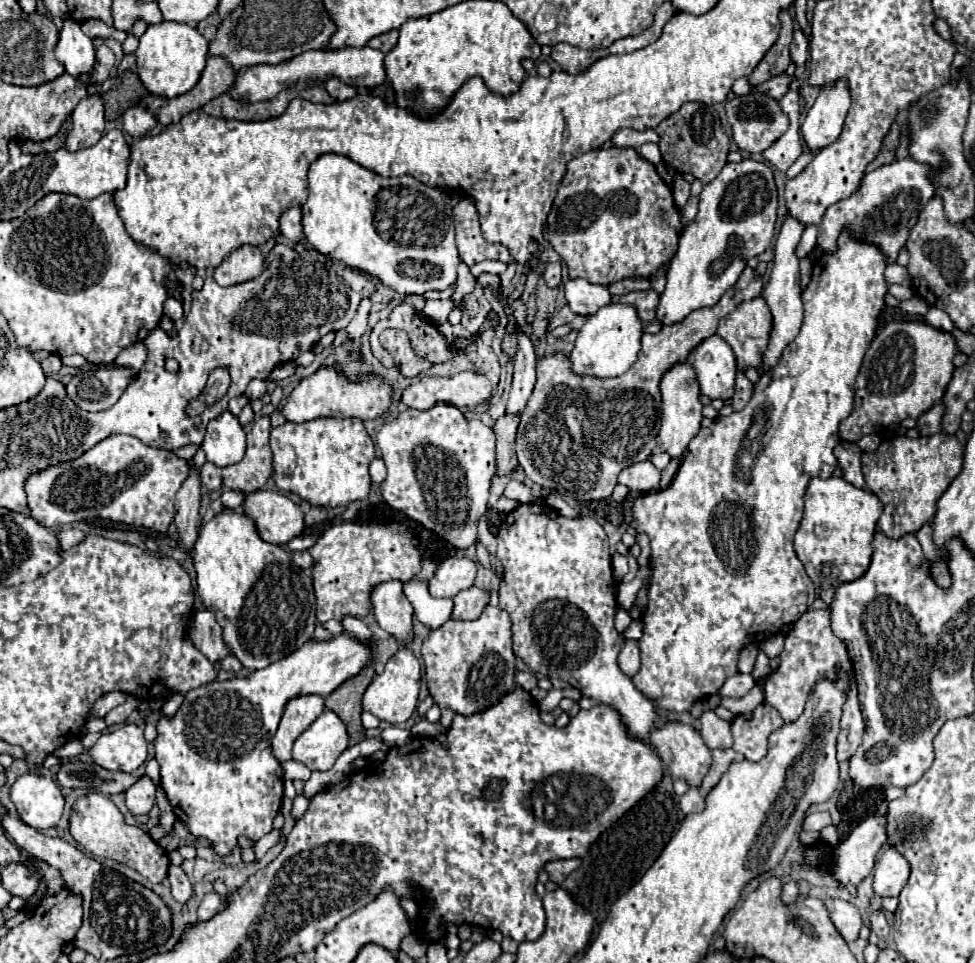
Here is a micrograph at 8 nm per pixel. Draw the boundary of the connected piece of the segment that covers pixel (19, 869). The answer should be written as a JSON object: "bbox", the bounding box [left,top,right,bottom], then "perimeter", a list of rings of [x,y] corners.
{"bbox":[1,864,41,898],"perimeter":[[[7,864],[1,868],[1,876],[3,876],[3,886],[19,898],[29,898],[37,892],[41,876],[37,872],[33,872],[33,868],[25,866],[25,864]]]}

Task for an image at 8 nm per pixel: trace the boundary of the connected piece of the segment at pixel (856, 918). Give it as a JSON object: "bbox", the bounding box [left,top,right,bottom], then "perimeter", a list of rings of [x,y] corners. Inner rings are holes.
{"bbox":[825,898,863,942],"perimeter":[[[839,898],[825,900],[825,906],[829,910],[829,916],[831,916],[835,928],[843,936],[843,940],[845,942],[855,942],[859,938],[859,930],[863,928],[861,910],[855,904],[839,900]]]}

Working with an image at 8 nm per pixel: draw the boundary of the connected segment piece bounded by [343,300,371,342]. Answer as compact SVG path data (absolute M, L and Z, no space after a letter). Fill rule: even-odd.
M363 300L363 302L359 304L357 316L355 316L353 322L343 330L349 340L359 342L359 338L367 332L367 318L369 318L369 312L371 312L371 300Z

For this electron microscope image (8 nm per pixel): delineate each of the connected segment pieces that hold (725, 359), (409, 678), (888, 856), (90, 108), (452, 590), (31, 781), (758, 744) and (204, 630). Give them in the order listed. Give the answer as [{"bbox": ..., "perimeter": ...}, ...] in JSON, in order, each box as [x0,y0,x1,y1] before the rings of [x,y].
[{"bbox":[687,334,737,400],"perimeter":[[[717,334],[703,340],[687,358],[695,368],[701,392],[705,396],[729,400],[735,390],[737,364],[729,344]]]},{"bbox":[363,648,421,724],"perimeter":[[[401,648],[387,664],[383,674],[379,674],[367,688],[363,696],[363,710],[375,714],[379,720],[397,724],[405,722],[415,706],[417,706],[417,696],[419,696],[419,680],[421,680],[421,666],[419,660],[413,656],[409,648]]]},{"bbox":[873,848,909,898],"perimeter":[[[885,848],[883,854],[875,860],[873,868],[873,890],[879,898],[893,896],[897,898],[901,888],[909,878],[909,864],[893,848]]]},{"bbox":[65,94,105,152],"perimeter":[[[99,94],[87,96],[73,110],[73,130],[67,136],[65,148],[75,152],[97,144],[105,130],[105,106]]]},{"bbox":[429,556,477,598],"perimeter":[[[465,556],[445,558],[429,582],[429,592],[437,598],[453,598],[461,590],[471,588],[475,584],[475,578],[477,562]]]},{"bbox":[9,772,63,830],"perimeter":[[[27,772],[9,788],[9,798],[15,804],[19,818],[35,830],[57,826],[63,814],[63,796],[59,784],[35,772]]]},{"bbox":[733,704,783,762],"perimeter":[[[759,704],[753,712],[741,714],[733,720],[733,750],[741,752],[747,760],[759,762],[767,754],[769,736],[783,726],[783,718],[769,704]]]},{"bbox":[191,610,233,664],"perimeter":[[[197,610],[193,616],[193,626],[195,628],[191,632],[191,640],[195,640],[195,646],[213,664],[221,662],[225,656],[233,656],[223,640],[223,628],[211,610]]]}]

